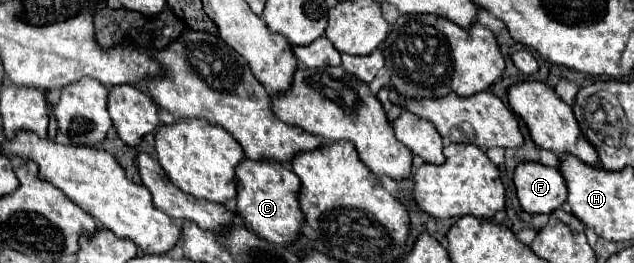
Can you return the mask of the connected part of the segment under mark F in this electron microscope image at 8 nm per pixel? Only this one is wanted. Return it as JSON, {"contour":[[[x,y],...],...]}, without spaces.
{"contour":[[[521,163],[515,167],[513,183],[517,189],[517,199],[527,213],[551,213],[567,199],[565,179],[555,167]]]}

